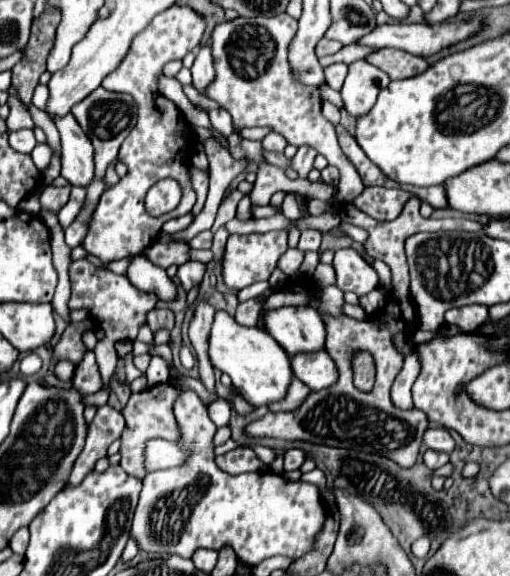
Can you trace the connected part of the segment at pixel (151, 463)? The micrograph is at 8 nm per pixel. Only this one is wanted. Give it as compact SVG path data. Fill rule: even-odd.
M151 439L151 443L147 443L147 457L145 457L145 465L149 471L155 469L167 469L167 467L177 467L179 463L183 463L183 459L187 459L187 453L183 449L179 449L175 443L171 441L161 441L161 439Z

